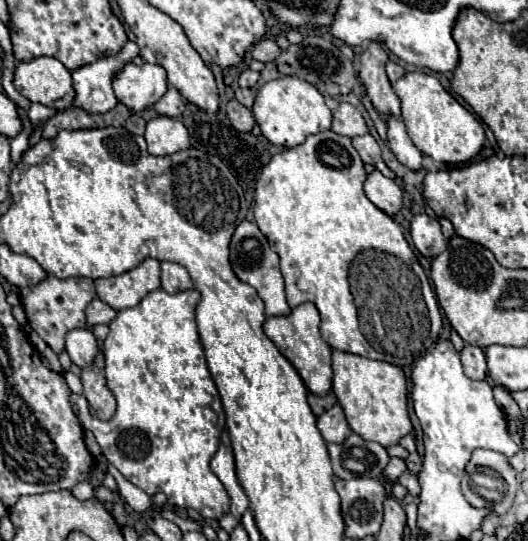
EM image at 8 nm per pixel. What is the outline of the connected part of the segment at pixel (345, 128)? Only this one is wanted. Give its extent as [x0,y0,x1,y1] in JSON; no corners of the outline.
[333,104,367,136]

